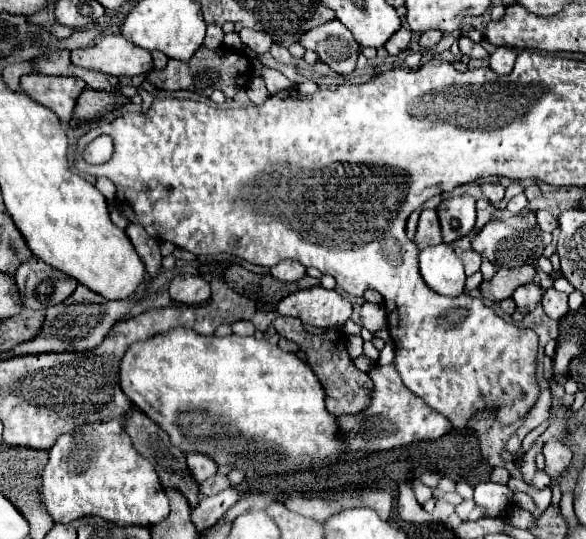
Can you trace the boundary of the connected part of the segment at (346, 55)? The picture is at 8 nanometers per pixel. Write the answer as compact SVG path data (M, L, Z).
M338 19L306 31L298 43L304 49L316 51L336 73L352 73L360 53L360 45Z

